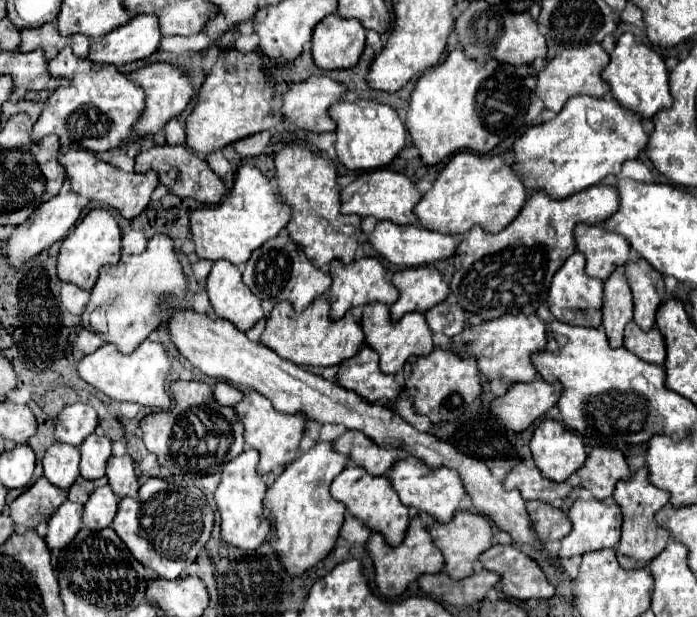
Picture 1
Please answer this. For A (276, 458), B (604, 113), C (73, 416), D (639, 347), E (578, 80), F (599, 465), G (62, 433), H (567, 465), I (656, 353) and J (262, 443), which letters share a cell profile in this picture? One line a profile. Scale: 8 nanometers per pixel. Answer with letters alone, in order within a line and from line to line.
A J
B
C G
D I
E
F
H

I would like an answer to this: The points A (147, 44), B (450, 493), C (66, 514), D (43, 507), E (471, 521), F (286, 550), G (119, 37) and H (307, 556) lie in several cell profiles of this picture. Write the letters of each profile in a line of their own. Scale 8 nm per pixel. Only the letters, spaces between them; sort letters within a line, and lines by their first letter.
A G
B
C
D
E
F H

